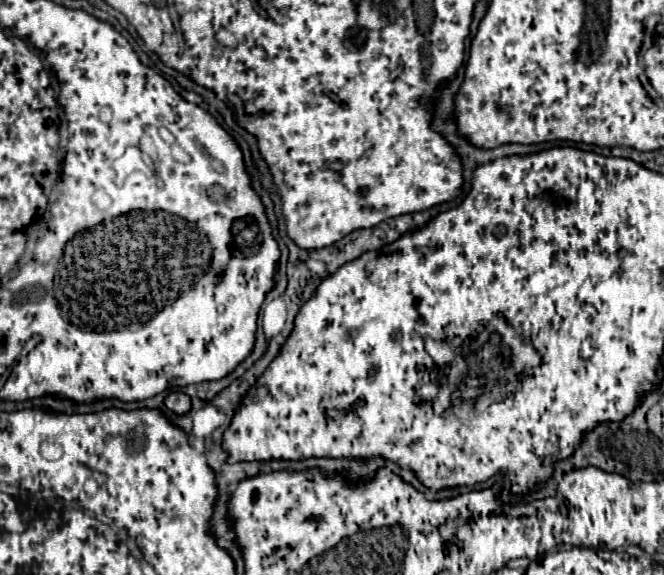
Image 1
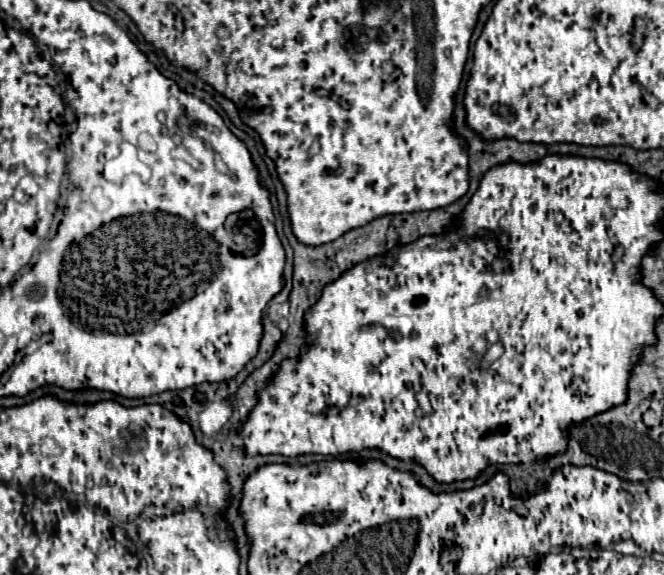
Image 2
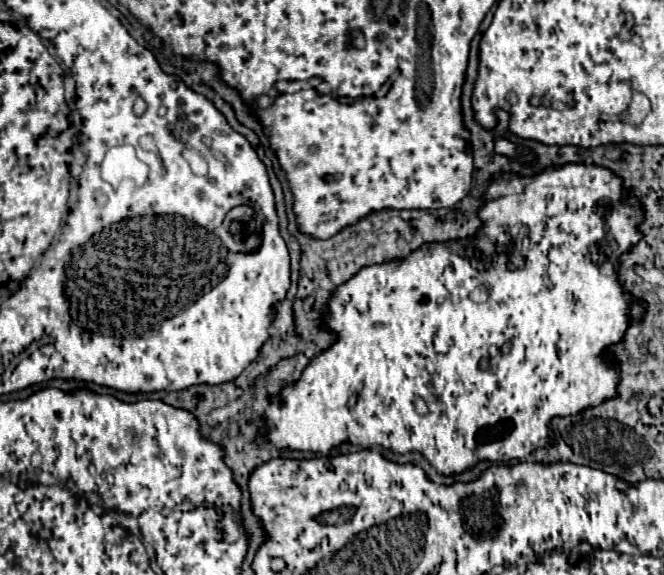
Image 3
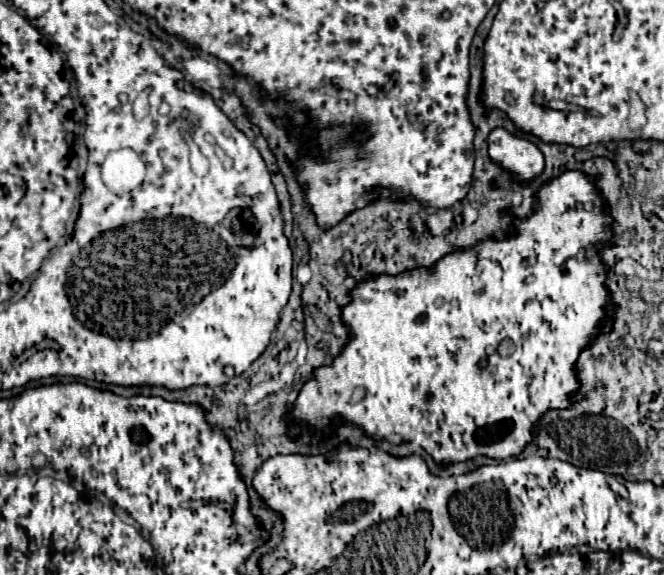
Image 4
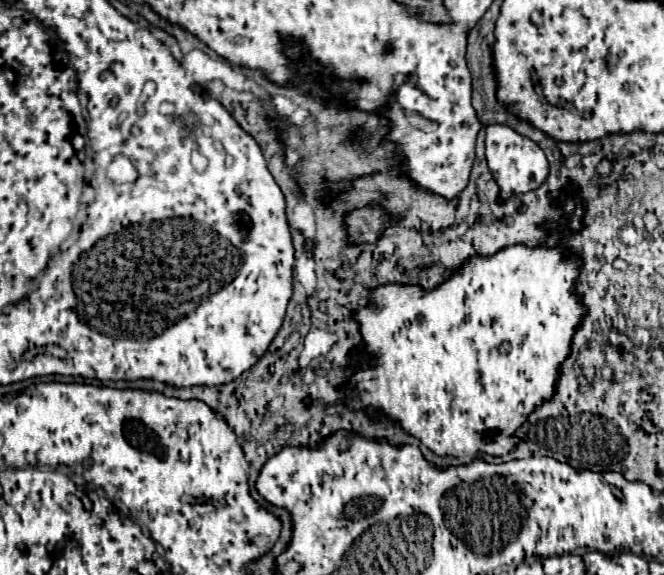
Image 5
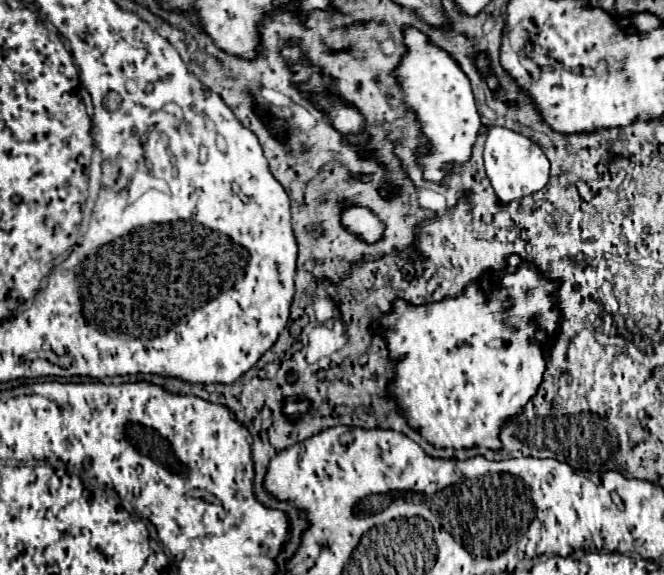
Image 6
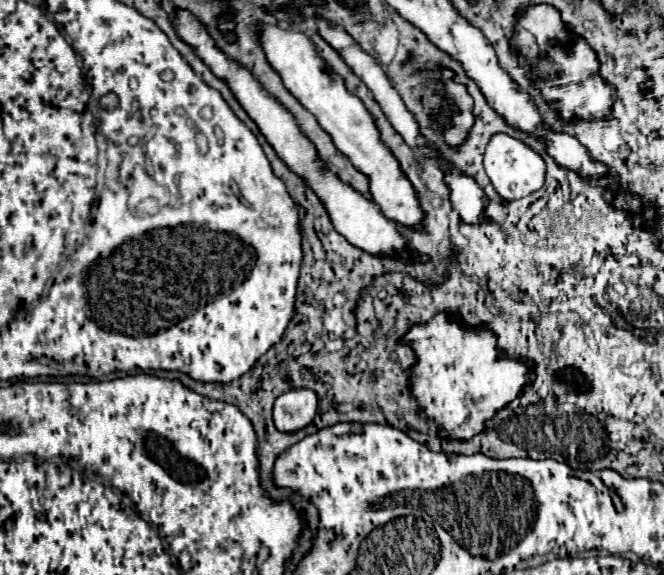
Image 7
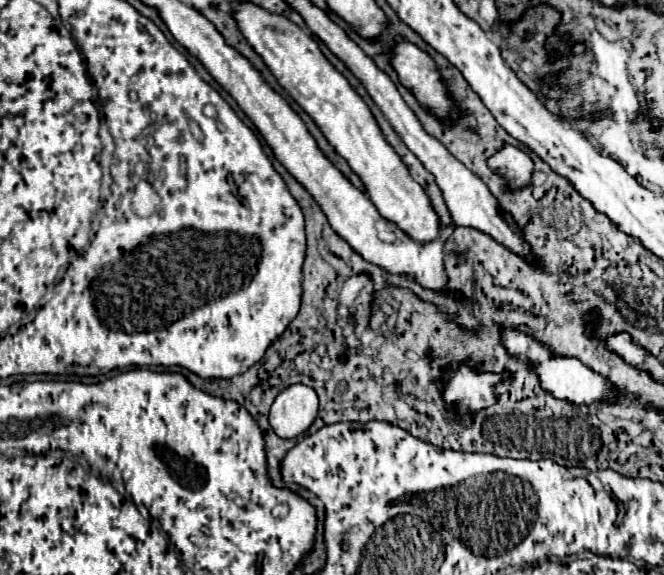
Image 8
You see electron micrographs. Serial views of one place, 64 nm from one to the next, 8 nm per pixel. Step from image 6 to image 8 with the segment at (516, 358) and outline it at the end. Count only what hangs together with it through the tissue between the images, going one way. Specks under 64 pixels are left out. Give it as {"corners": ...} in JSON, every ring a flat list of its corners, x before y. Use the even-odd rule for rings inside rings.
{"corners":[[460,364,458,368,448,368,442,384,442,400,446,408,454,410,456,422,464,428,472,424,474,414,496,404,496,386,504,378,510,378,508,370,502,372,480,372,474,366]]}

